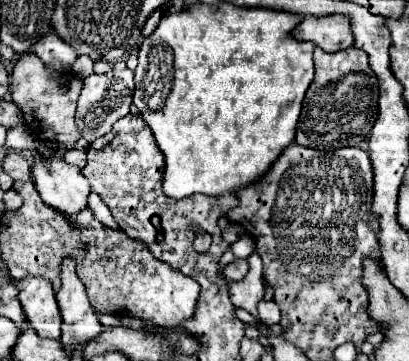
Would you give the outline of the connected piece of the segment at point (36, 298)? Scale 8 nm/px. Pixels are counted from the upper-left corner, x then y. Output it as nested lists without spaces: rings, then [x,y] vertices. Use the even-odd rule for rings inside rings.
[[[28,276],[16,282],[22,308],[26,312],[28,324],[38,332],[40,338],[60,340],[62,316],[56,304],[52,284],[42,276]]]

